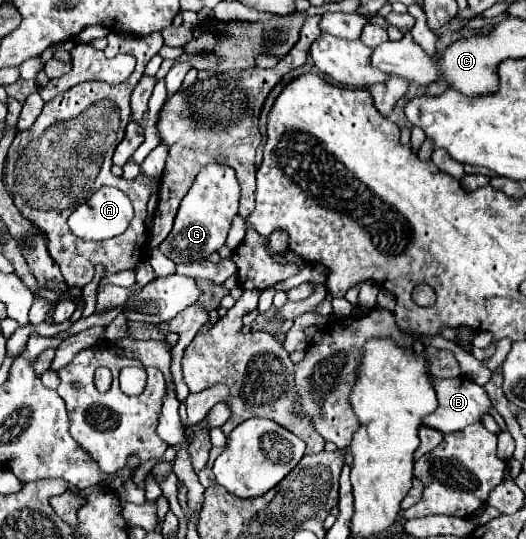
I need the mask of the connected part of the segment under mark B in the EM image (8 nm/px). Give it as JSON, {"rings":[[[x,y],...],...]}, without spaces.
{"rings":[[[468,377],[434,379],[434,389],[438,393],[438,409],[424,417],[424,425],[442,433],[454,433],[478,423],[492,407],[484,387]]]}

